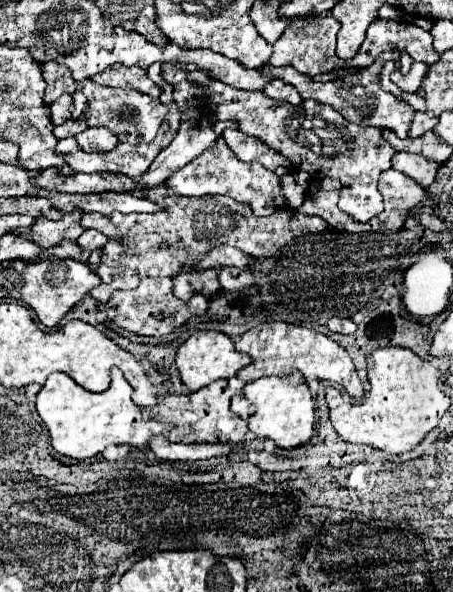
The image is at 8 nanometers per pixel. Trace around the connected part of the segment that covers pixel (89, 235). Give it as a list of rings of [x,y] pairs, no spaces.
[[[86,230],[76,242],[78,242],[78,246],[82,248],[82,254],[76,256],[74,259],[78,260],[78,262],[88,264],[90,254],[92,254],[96,248],[104,248],[106,242],[108,242],[108,238],[106,238],[104,234],[100,234],[98,230]]]

